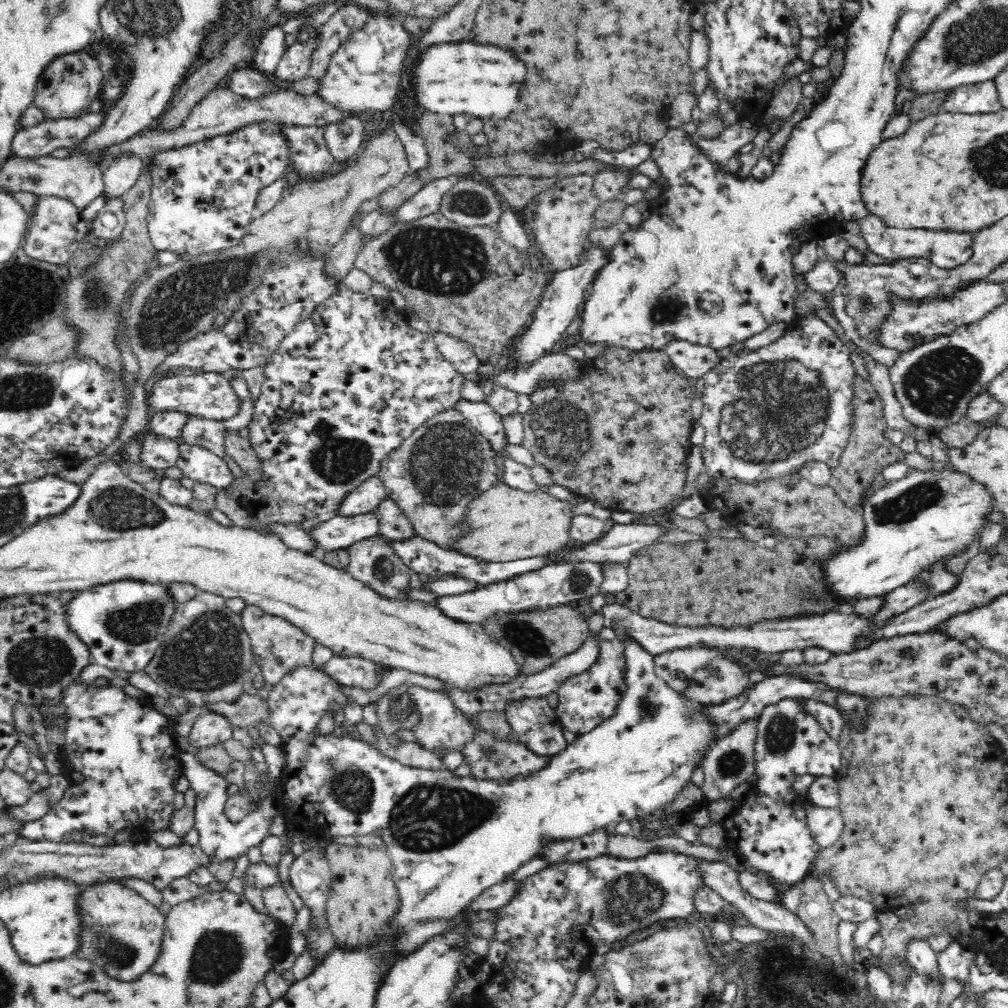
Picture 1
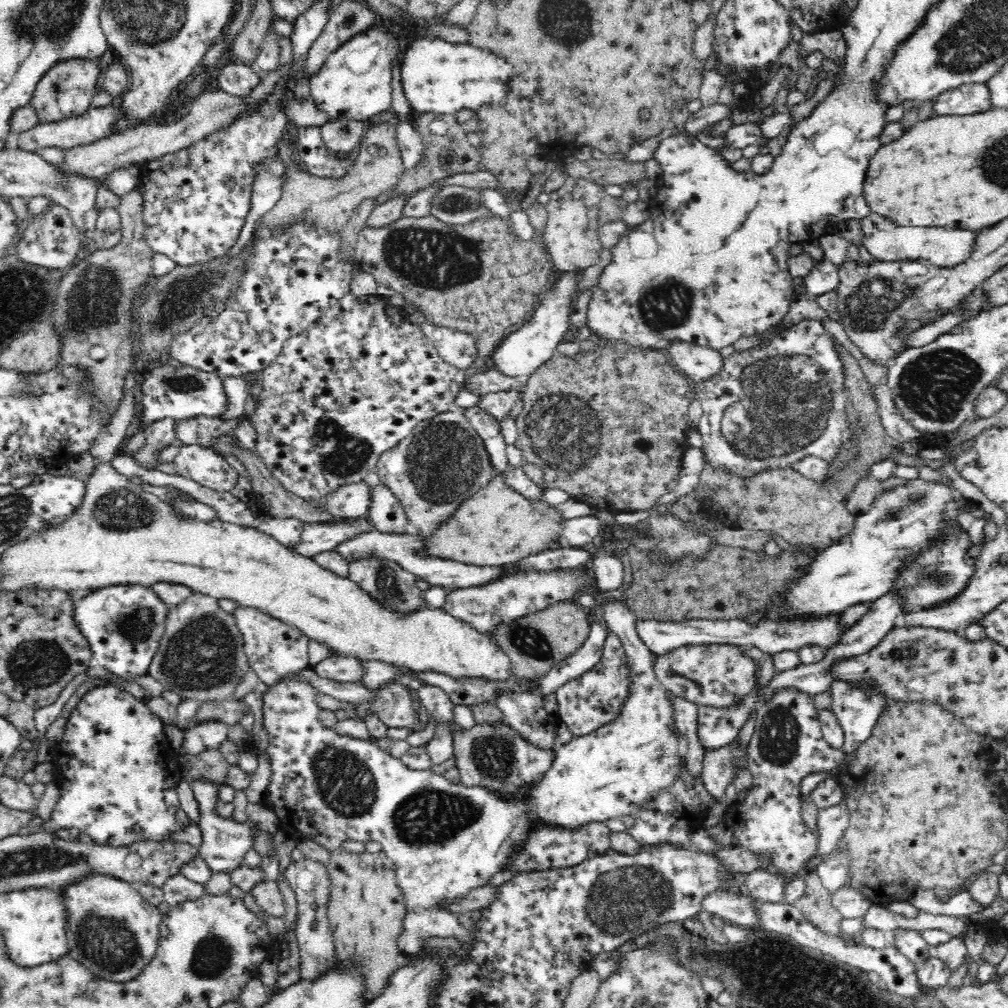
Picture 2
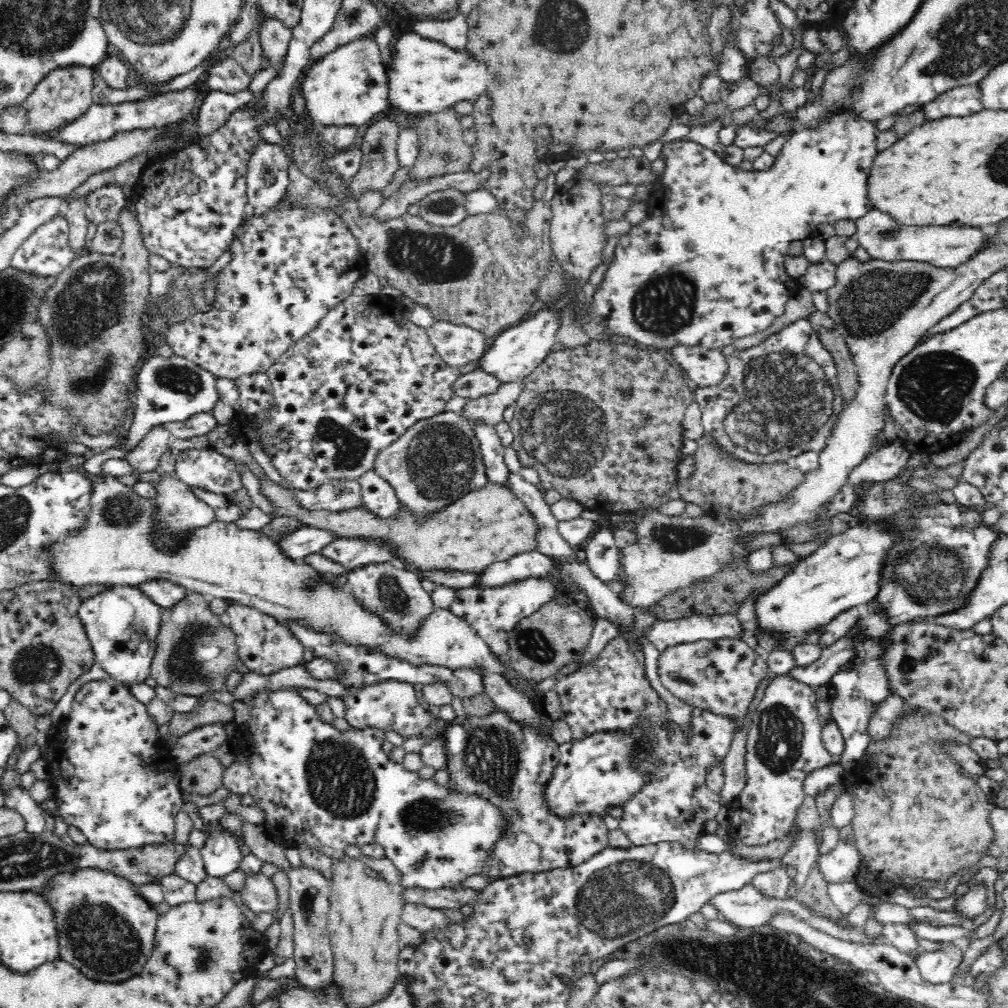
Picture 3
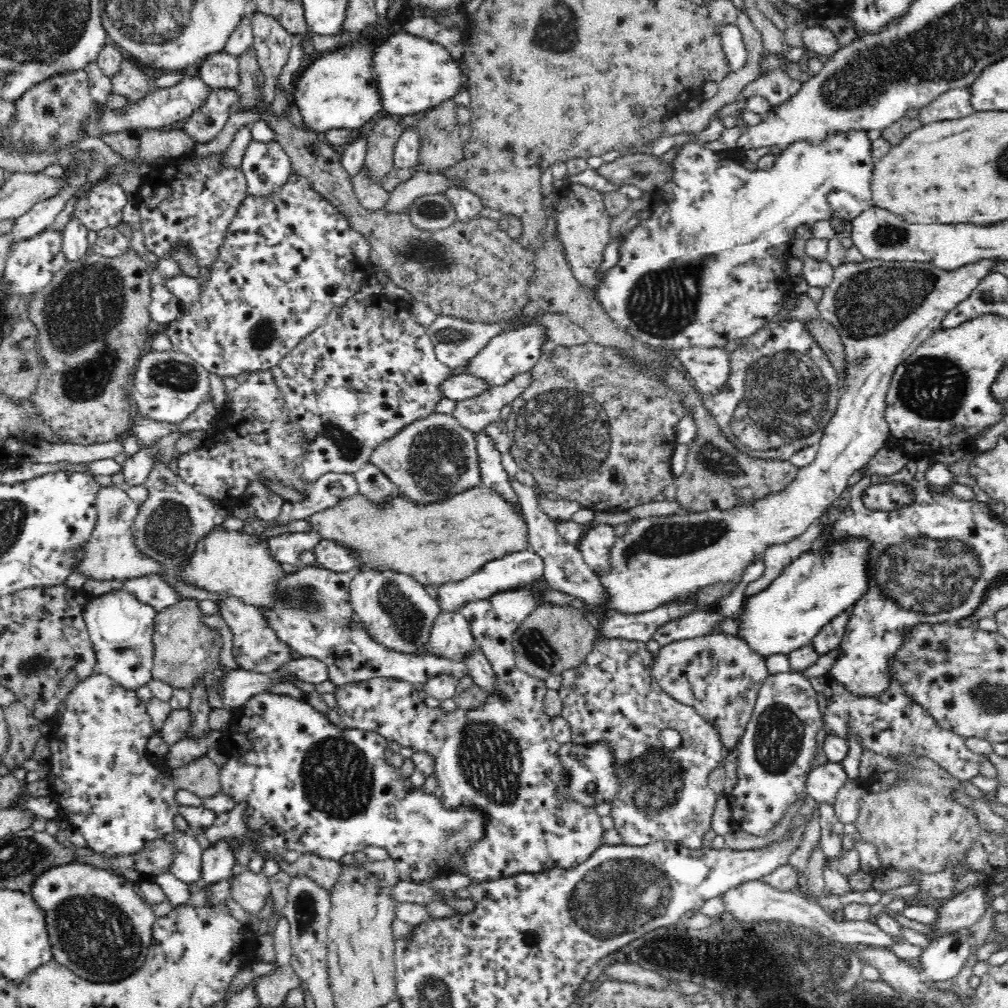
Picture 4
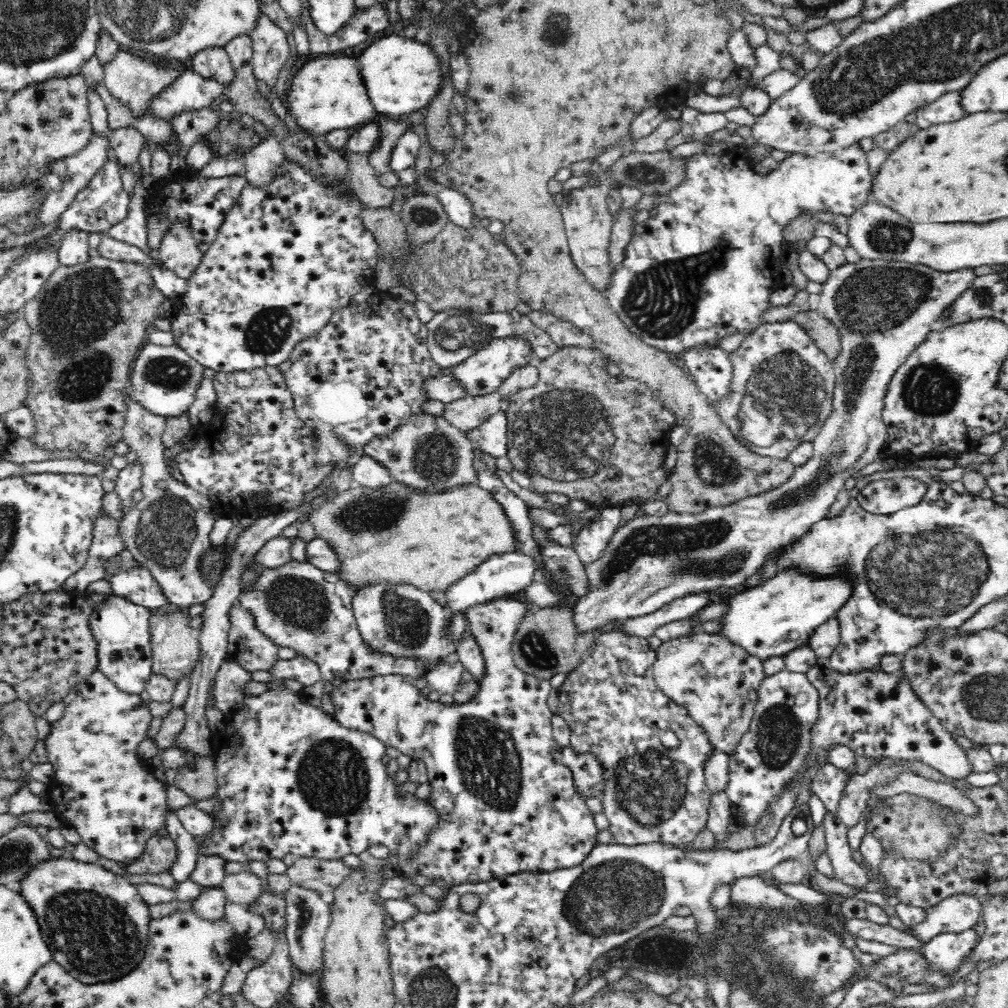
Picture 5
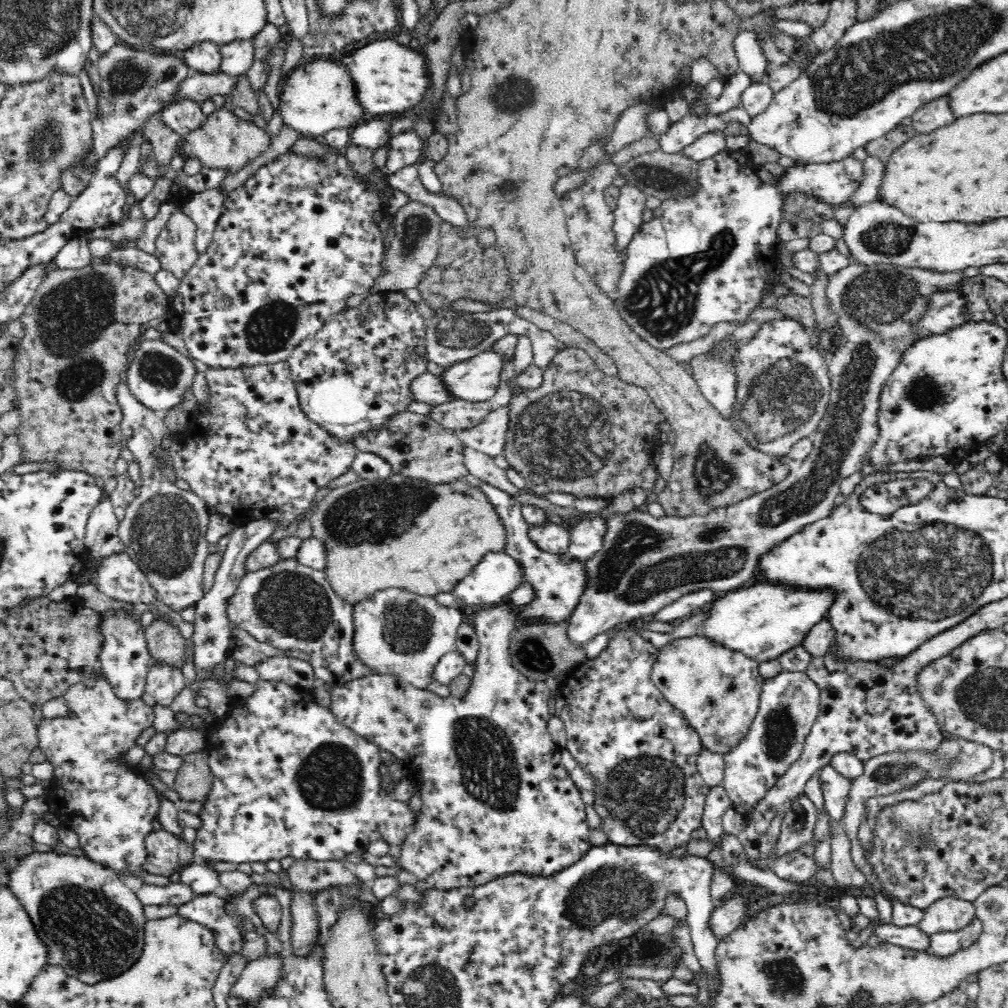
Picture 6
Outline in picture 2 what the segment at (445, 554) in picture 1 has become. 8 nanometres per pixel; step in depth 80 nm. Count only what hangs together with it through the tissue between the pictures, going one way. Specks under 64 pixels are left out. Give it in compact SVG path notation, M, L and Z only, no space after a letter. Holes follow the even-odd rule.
M374 529L369 534L364 534L348 540L348 542L341 543L335 551L340 553L342 558L348 563L358 560L358 557L380 555L380 557L384 557L386 560L400 564L407 572L416 575L422 581L426 581L430 586L438 585L447 588L447 590L488 585L521 570L519 564L516 563L479 566L478 564L465 564L460 560L453 560L448 557L430 555L427 551L428 546L429 542L427 542L427 539L421 533L415 531L411 531L409 534L390 535L377 532Z

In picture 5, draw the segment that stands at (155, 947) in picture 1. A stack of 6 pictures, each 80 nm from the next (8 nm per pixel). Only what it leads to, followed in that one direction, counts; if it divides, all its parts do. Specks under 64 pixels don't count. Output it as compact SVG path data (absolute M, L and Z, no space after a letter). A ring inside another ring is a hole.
M66 854L36 866L24 878L20 893L36 910L44 940L52 951L53 960L64 967L73 978L84 983L115 982L138 968L148 946L151 920L150 907L134 883L114 874L98 863L78 861Z

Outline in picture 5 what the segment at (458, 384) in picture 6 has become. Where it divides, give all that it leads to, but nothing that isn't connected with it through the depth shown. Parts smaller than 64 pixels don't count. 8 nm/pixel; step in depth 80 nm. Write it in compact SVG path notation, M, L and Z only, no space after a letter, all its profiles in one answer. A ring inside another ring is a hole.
M511 334L505 337L494 337L484 348L478 349L468 360L462 361L458 366L454 366L452 376L466 387L470 395L488 394L496 390L514 370L528 366L537 361L534 354L532 341L522 336Z

